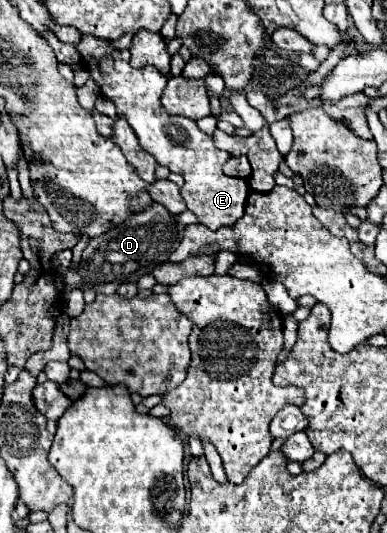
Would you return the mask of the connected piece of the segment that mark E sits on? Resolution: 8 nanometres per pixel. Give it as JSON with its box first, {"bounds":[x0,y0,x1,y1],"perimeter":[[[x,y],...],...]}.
{"bounds":[76,35,248,231],"perimeter":[[[82,35],[76,51],[80,53],[102,95],[116,105],[116,115],[126,119],[128,125],[134,129],[142,149],[150,153],[158,165],[166,165],[172,173],[180,173],[184,177],[184,187],[180,189],[180,193],[188,209],[200,219],[200,223],[212,231],[224,225],[234,225],[236,219],[244,215],[248,185],[244,179],[226,177],[222,173],[222,165],[230,159],[230,155],[216,149],[212,137],[202,133],[196,127],[196,121],[182,115],[170,115],[166,113],[166,109],[162,109],[160,97],[168,77],[164,77],[152,65],[134,69],[130,65],[128,49],[116,49],[112,47],[112,43],[100,37]]]}

